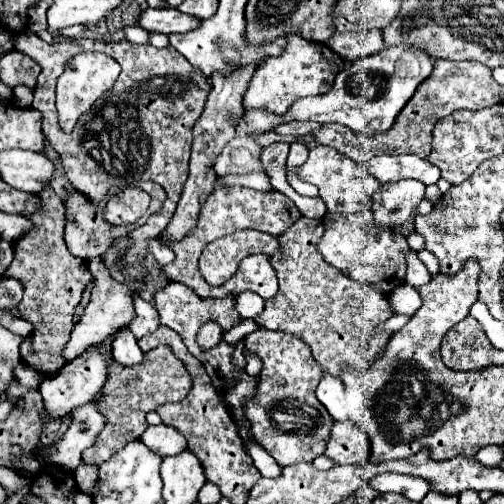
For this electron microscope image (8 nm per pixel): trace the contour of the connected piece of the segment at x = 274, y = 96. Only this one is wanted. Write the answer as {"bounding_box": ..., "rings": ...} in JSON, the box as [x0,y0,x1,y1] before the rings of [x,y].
{"bounding_box":[244,34,344,114],"rings":[[[288,34],[286,40],[286,48],[280,56],[264,58],[256,68],[244,94],[246,108],[266,108],[268,112],[282,114],[298,98],[328,92],[334,84],[336,72],[344,68],[344,60],[324,44],[304,40],[300,34]]]}

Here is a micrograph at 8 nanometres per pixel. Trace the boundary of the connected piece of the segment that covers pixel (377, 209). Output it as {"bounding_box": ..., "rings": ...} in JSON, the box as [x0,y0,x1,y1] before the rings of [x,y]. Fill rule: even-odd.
{"bounding_box":[374,180,424,226],"rings":[[[396,180],[382,184],[374,194],[374,218],[384,226],[406,222],[424,198],[424,184],[418,180]]]}

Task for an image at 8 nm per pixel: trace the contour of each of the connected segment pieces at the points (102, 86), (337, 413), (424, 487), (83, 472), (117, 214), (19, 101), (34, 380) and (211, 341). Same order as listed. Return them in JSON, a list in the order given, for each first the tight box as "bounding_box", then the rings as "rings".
[{"bounding_box":[58,52,120,124],"rings":[[[80,52],[76,54],[68,64],[64,74],[60,76],[58,86],[58,100],[60,100],[60,122],[74,124],[86,110],[92,108],[92,104],[112,88],[114,80],[118,78],[120,66],[108,56],[100,52]]]},{"bounding_box":[316,372,346,420],"rings":[[[324,372],[322,382],[316,388],[316,398],[326,406],[326,410],[330,412],[330,416],[334,420],[346,420],[346,406],[344,406],[344,384],[340,378],[330,376],[328,372]]]},{"bounding_box":[370,472,430,500],"rings":[[[386,472],[382,476],[376,476],[370,482],[372,488],[380,490],[380,492],[396,492],[396,494],[404,494],[410,500],[422,500],[428,492],[430,492],[430,482],[418,476],[406,476],[406,474],[392,474]]]},{"bounding_box":[74,468,98,496],"rings":[[[76,468],[74,478],[78,482],[78,488],[88,496],[92,496],[92,490],[96,486],[94,482],[98,480],[98,468]]]},{"bounding_box":[104,186,150,226],"rings":[[[130,186],[108,200],[104,218],[112,226],[128,226],[146,214],[148,204],[150,196],[138,186]]]},{"bounding_box":[12,86,32,108],"rings":[[[16,86],[14,90],[14,96],[12,96],[12,102],[20,108],[28,108],[32,104],[32,90],[26,88],[26,86]]]},{"bounding_box":[14,362,42,388],"rings":[[[24,362],[14,372],[16,372],[16,382],[20,382],[24,388],[38,388],[38,384],[42,382],[42,376],[30,370],[30,366],[26,366]]]},{"bounding_box":[198,322,222,350],"rings":[[[206,322],[198,330],[198,346],[202,346],[202,350],[218,346],[220,338],[222,338],[222,328],[218,326],[218,322]]]}]

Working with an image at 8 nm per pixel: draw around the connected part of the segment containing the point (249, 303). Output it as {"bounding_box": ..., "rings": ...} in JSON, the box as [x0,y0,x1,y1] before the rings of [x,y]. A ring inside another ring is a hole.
{"bounding_box":[234,292,264,318],"rings":[[[244,292],[244,294],[238,294],[234,308],[240,314],[240,318],[254,318],[264,308],[264,300],[254,296],[252,292]]]}

